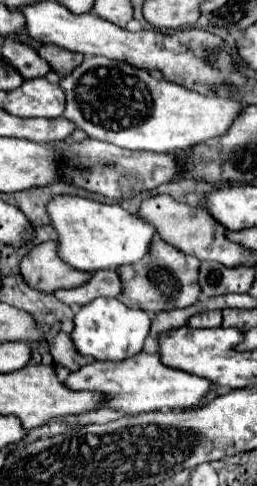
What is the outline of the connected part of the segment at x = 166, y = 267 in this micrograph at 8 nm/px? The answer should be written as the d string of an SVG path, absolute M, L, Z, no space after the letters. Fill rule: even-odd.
M155 239L145 259L131 263L129 267L117 267L119 279L123 283L119 301L125 303L127 307L137 307L153 313L189 307L199 299L199 293L201 293L197 283L197 271L199 271L199 259L185 255L183 251L175 249L173 245L161 239Z

